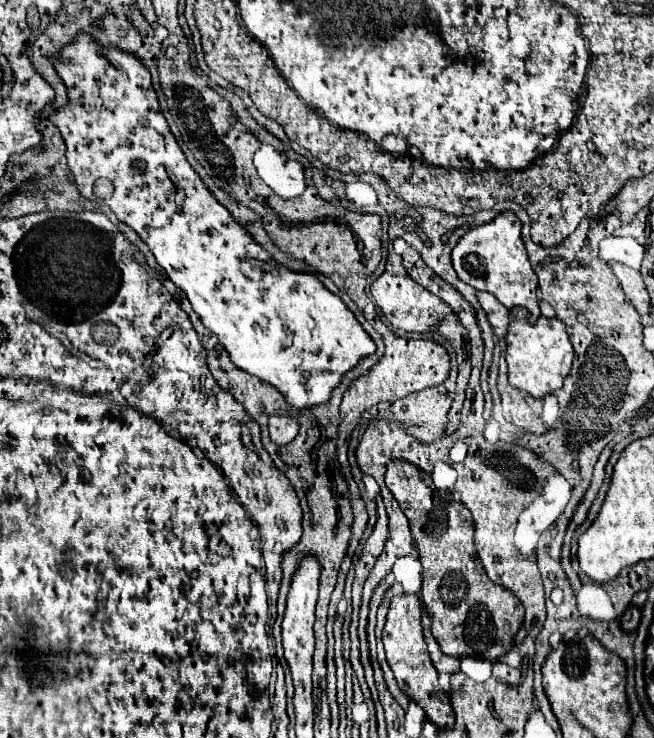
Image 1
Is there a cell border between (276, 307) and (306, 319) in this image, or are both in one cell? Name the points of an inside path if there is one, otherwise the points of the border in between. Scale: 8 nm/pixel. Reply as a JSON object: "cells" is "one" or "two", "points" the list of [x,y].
{"cells":"one","points":[[291,313]]}

